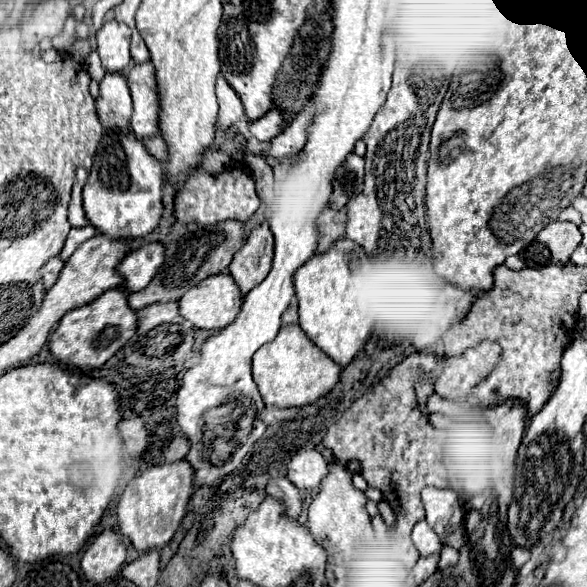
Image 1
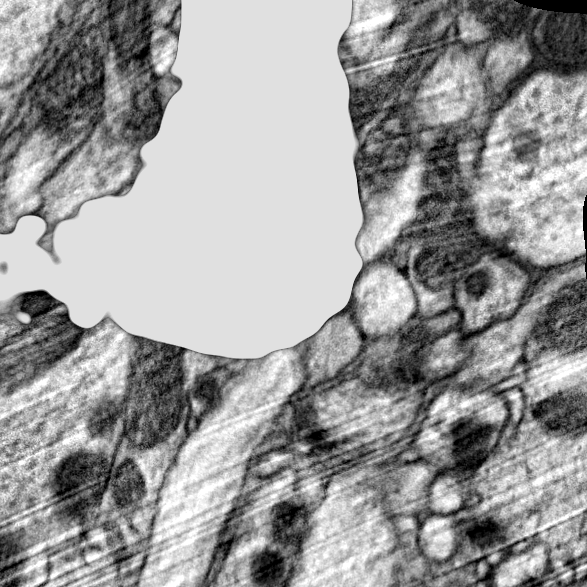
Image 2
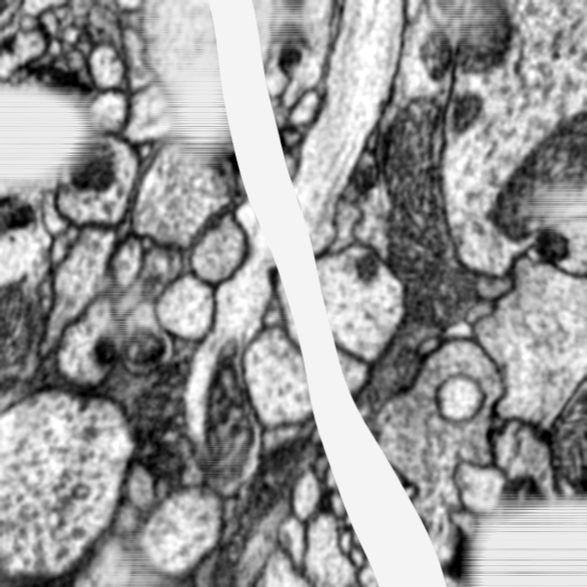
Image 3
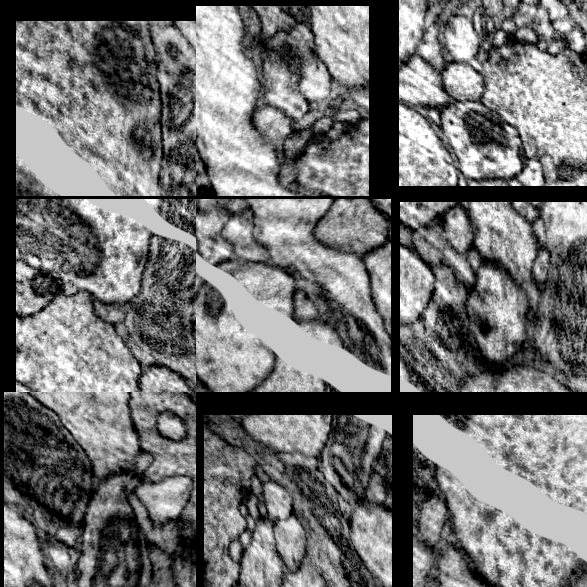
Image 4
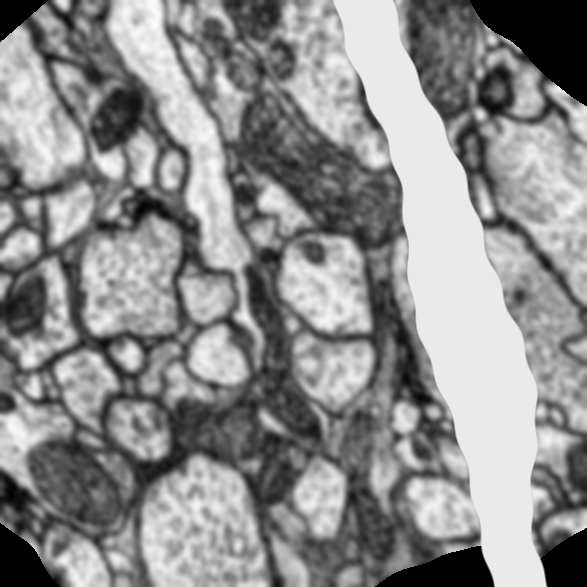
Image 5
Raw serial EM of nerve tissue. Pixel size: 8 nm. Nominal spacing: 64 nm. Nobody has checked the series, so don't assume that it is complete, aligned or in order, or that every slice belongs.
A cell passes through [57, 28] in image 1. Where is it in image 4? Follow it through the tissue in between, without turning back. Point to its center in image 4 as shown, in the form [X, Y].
[534, 17]

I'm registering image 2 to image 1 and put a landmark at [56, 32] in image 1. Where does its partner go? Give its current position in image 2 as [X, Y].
[511, 554]

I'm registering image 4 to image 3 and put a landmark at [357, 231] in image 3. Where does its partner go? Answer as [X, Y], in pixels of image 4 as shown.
[231, 242]

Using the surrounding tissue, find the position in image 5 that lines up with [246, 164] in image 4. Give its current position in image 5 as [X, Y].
[201, 197]

